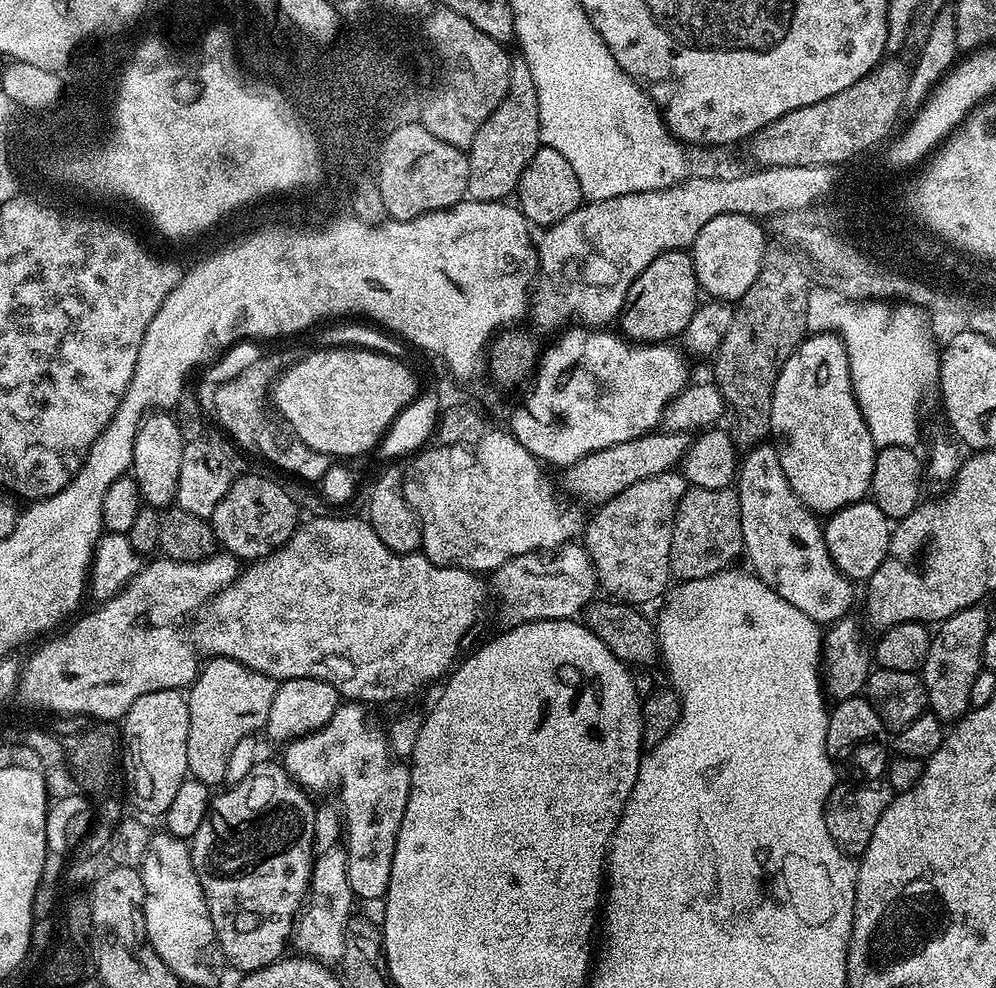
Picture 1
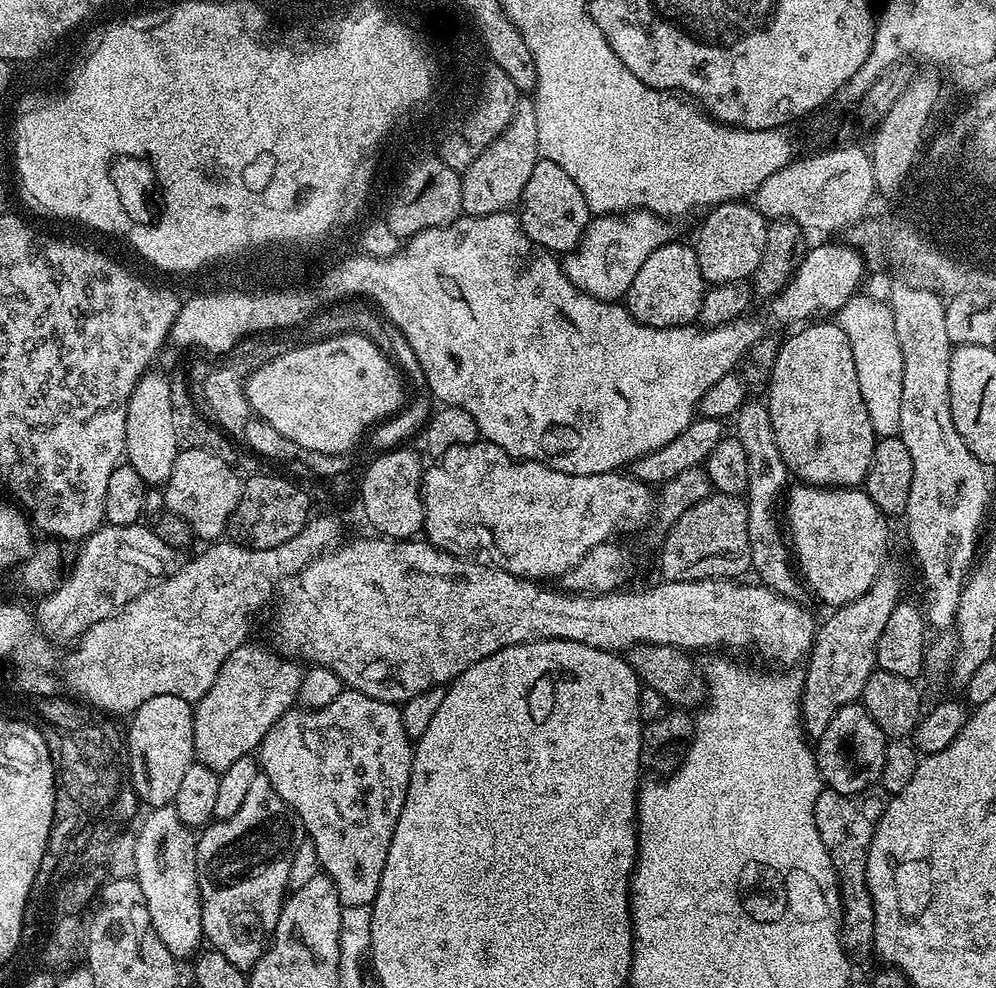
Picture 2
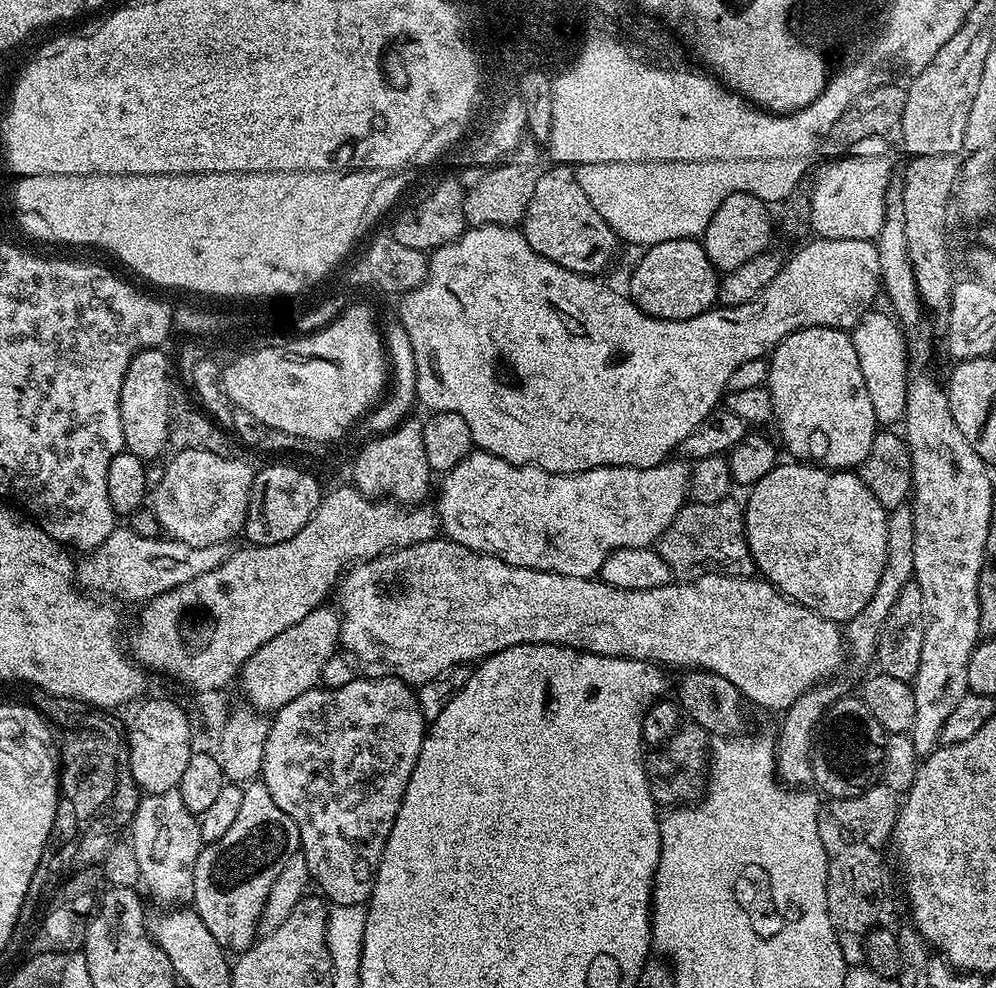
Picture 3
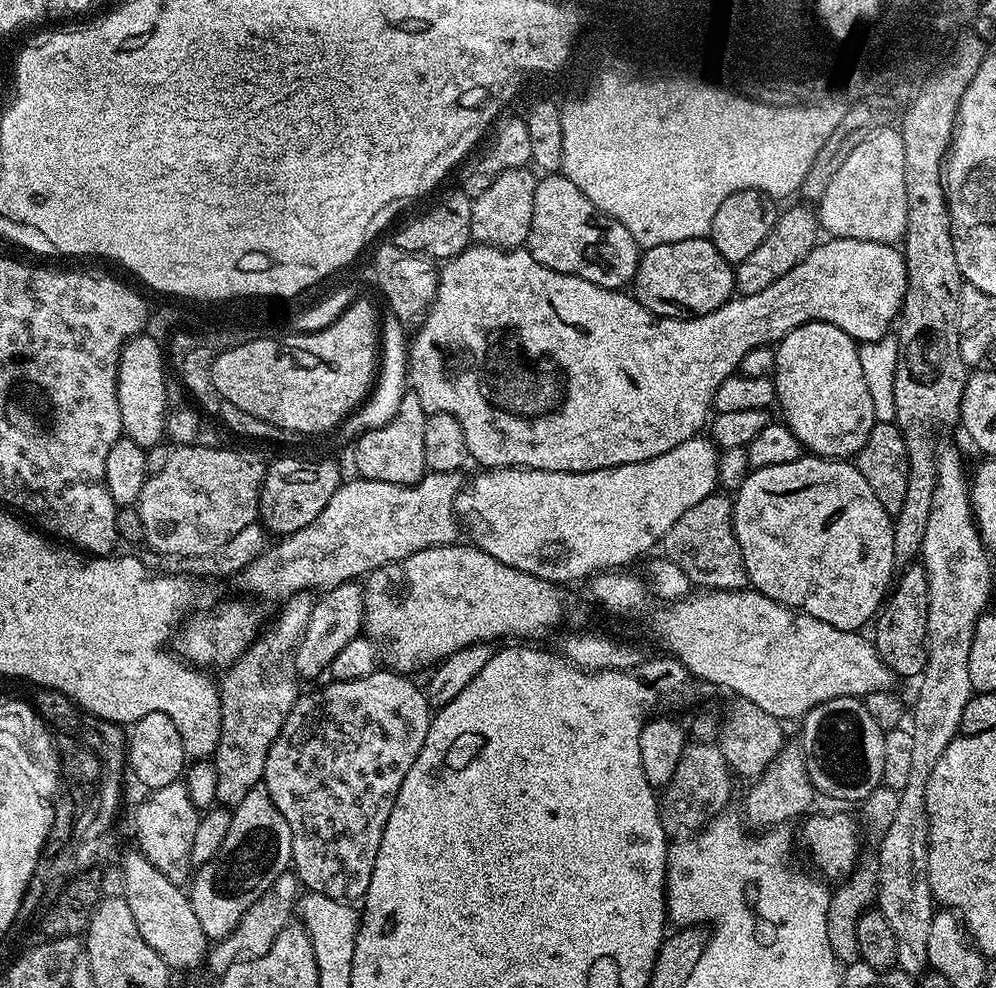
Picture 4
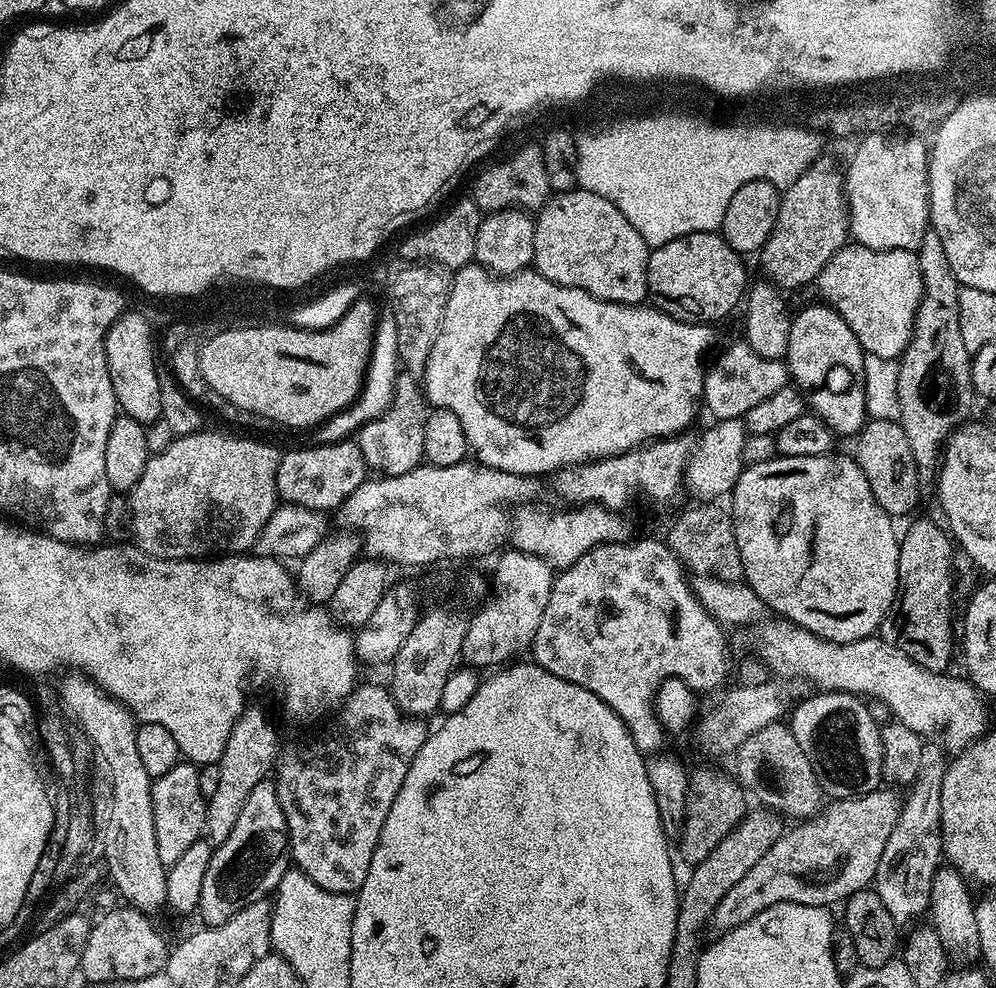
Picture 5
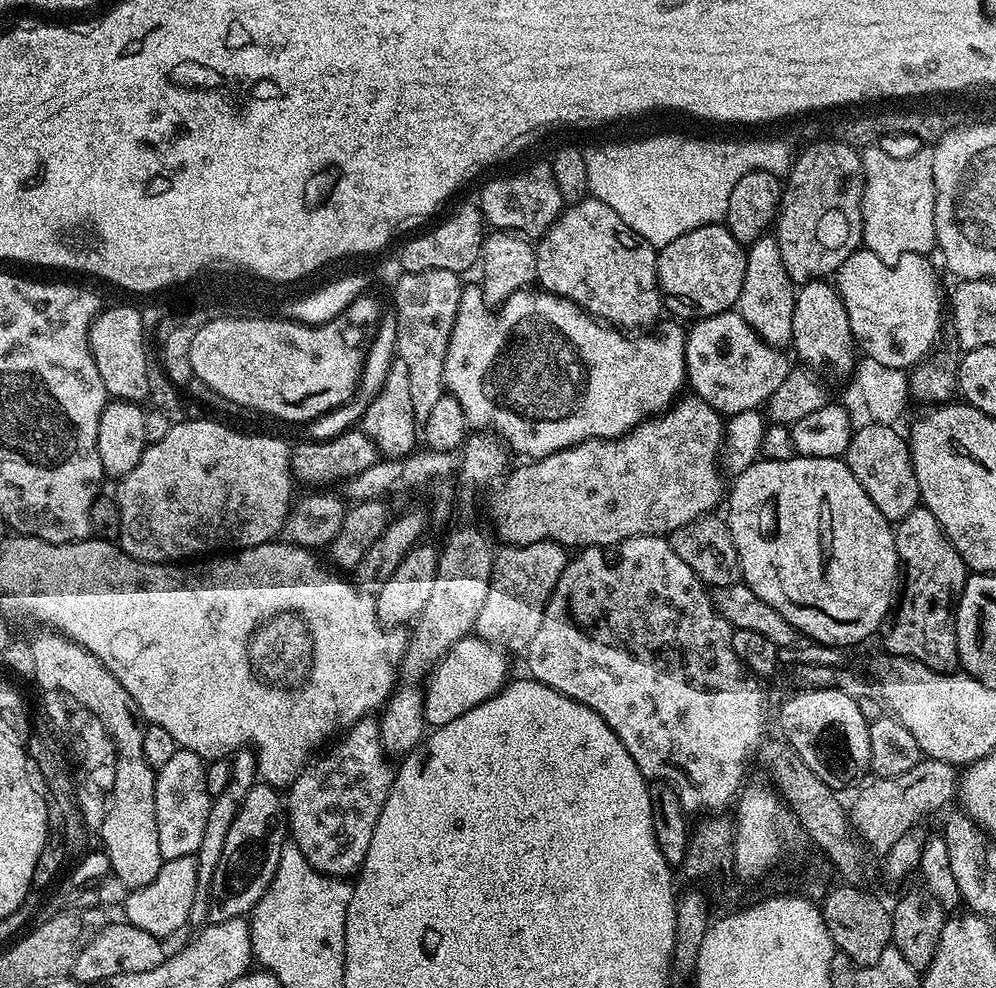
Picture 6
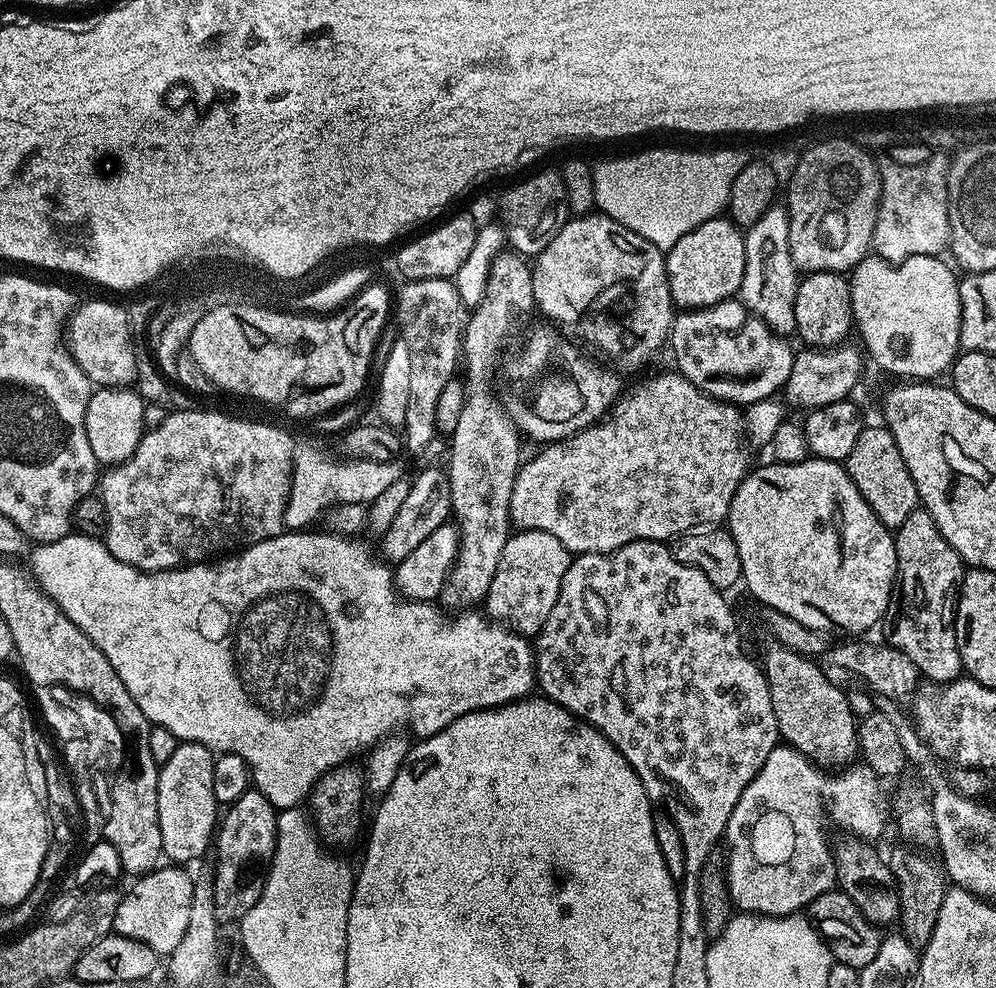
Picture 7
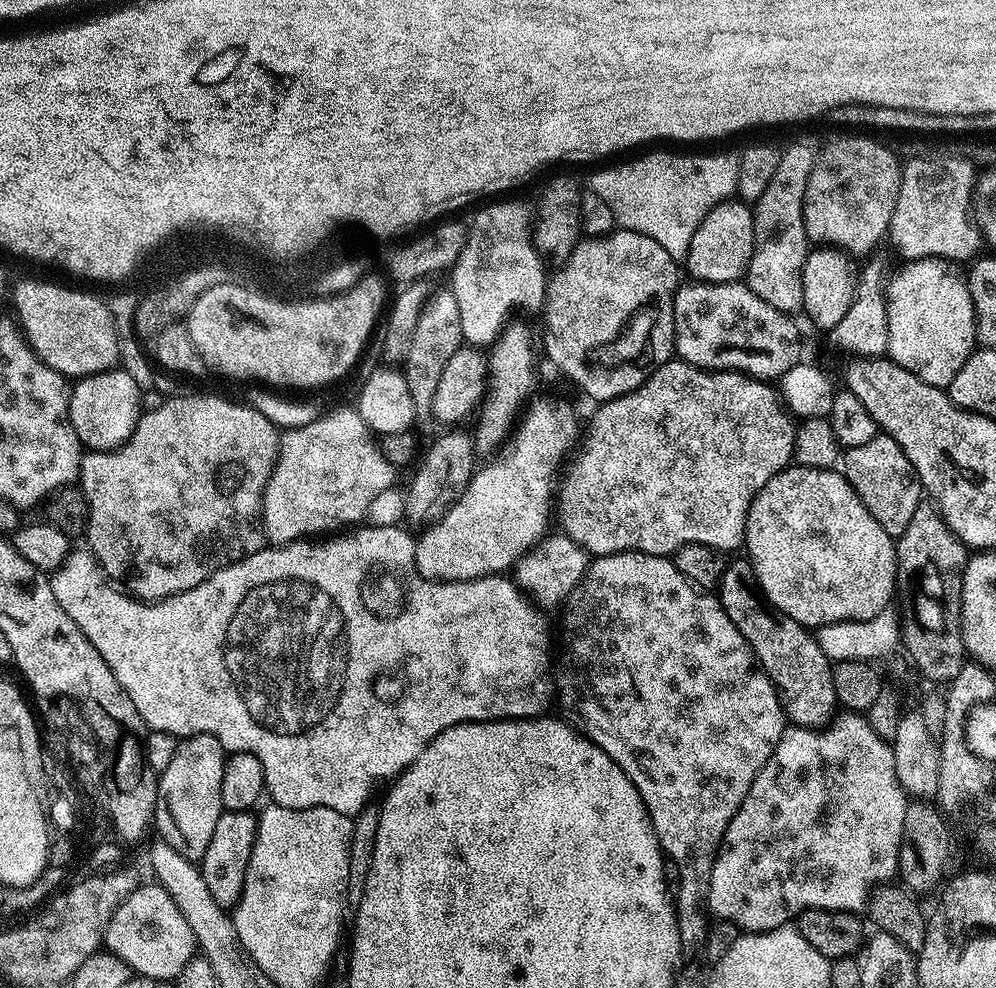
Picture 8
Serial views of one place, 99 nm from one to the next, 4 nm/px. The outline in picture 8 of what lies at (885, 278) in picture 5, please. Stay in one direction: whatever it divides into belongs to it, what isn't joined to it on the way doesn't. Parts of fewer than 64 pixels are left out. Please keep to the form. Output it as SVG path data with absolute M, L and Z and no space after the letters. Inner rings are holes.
M913 260L903 266L886 284L887 355L922 382L947 389L978 344L967 279L947 260Z

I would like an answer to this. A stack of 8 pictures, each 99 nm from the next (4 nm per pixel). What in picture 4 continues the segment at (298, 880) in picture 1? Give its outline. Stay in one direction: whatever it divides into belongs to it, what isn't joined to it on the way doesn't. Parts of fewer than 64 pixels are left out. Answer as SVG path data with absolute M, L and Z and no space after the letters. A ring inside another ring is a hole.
M263 786L250 789L232 812L230 830L226 830L226 838L222 838L222 846L218 846L218 854L195 869L191 881L190 899L194 906L194 914L198 914L198 922L202 922L202 930L208 935L209 941L224 940L238 926L242 914L256 899L279 878L283 872L289 871L292 863L292 835L286 818L274 806L270 794Z

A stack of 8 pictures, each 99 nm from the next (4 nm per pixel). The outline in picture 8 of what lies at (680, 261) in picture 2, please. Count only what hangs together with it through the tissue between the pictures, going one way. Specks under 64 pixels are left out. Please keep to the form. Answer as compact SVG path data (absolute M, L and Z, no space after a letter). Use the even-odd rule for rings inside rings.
M739 198L715 204L690 238L686 257L688 272L693 281L701 284L730 284L739 281L748 271L748 263L755 250L753 209Z

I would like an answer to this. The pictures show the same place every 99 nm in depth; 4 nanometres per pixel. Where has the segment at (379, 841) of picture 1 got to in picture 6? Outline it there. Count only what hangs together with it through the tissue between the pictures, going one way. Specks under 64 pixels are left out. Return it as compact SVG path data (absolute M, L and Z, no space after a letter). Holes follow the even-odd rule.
M365 718L353 724L351 728L347 729L344 741L337 746L333 752L325 754L321 760L313 759L311 763L305 767L300 776L291 788L286 792L286 823L291 839L302 850L302 854L306 858L306 862L310 862L310 866L314 866L314 870L318 870L327 876L339 876L341 878L352 878L359 873L360 867L364 865L366 858L366 850L370 850L370 838L374 838L374 826L378 826L378 814L382 814L382 806L386 806L386 798L392 789L392 783L396 777L396 768L391 764L389 753L384 751L384 744L380 740L380 726L375 719Z

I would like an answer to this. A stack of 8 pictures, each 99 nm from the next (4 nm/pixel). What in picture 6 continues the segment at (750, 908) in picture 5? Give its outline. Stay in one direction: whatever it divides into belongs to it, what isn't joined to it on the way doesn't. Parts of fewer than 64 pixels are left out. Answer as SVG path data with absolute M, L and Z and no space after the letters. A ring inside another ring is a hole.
M940 761L921 762L914 770L900 775L895 780L873 779L869 788L859 789L860 797L856 805L850 808L850 824L855 835L866 845L869 853L883 858L888 855L890 846L898 842L898 838L909 835L912 823L920 815L928 815L953 803L958 790L958 774L951 765Z

